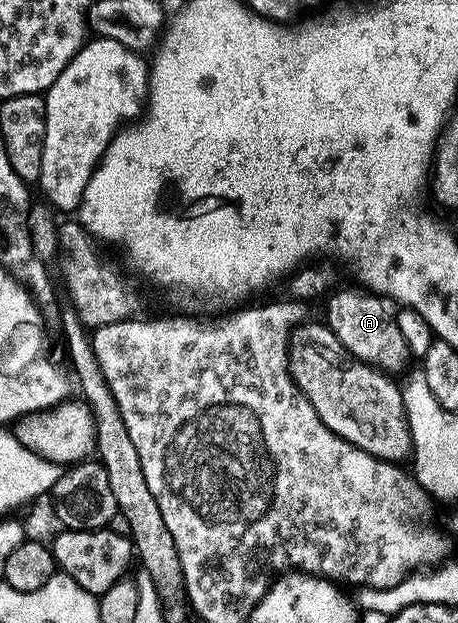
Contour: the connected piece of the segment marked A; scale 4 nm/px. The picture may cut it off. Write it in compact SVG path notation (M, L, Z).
M335 295L327 303L325 325L339 338L350 355L362 363L368 363L376 371L396 373L407 367L413 347L407 343L397 325L397 304L385 295Z

